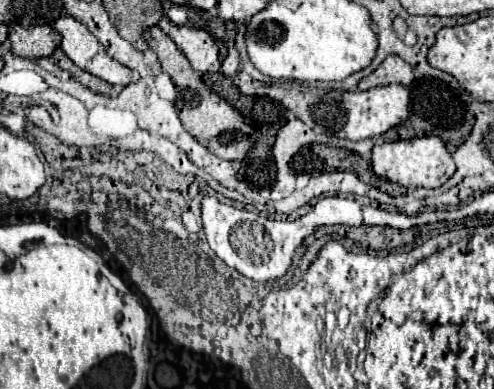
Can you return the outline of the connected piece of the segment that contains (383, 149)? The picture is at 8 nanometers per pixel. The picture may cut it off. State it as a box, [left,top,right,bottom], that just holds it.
[370,136,456,188]

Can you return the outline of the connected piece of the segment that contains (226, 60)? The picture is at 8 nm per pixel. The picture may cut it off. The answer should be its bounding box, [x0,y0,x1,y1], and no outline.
[222,48,238,78]

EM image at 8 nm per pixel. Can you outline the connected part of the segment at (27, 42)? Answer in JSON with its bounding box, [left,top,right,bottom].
[8,24,60,60]

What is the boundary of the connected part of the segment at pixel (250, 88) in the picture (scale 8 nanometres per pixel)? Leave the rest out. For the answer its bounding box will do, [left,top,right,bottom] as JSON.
[238,72,268,96]

